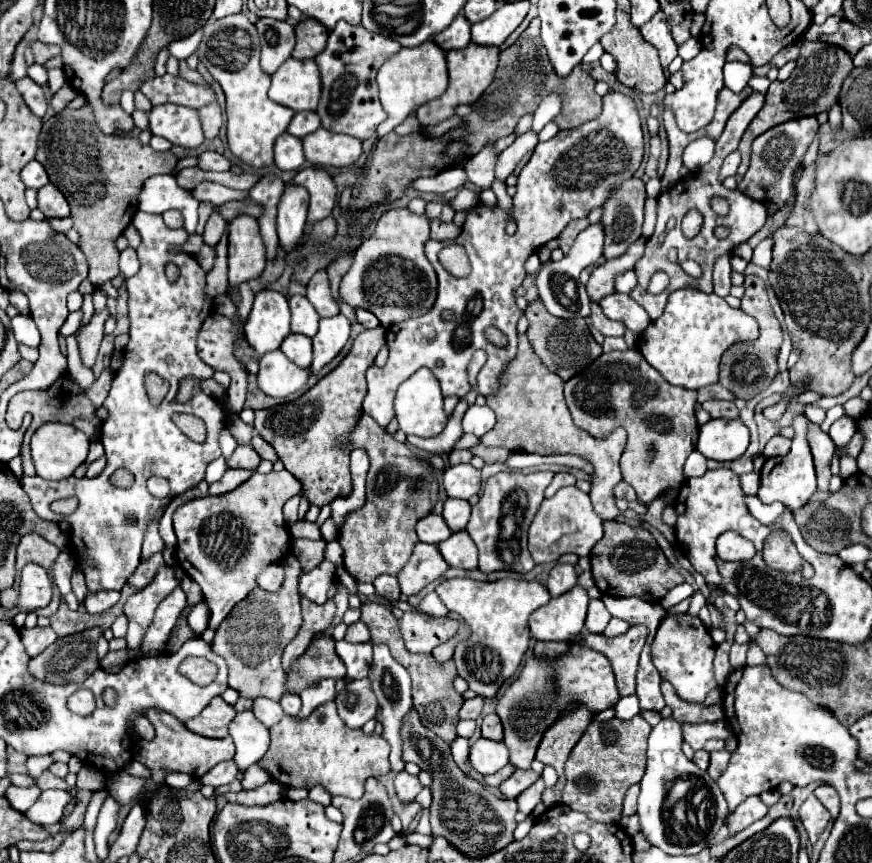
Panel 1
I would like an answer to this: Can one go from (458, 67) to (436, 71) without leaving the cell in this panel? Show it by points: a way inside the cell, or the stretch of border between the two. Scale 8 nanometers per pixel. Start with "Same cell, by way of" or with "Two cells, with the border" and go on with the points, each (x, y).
Two cells, with the border (416, 113), (416, 111), (421, 106), (423, 106), (423, 104), (431, 103), (433, 100), (438, 100), (447, 91), (448, 68), (446, 65), (446, 53)

